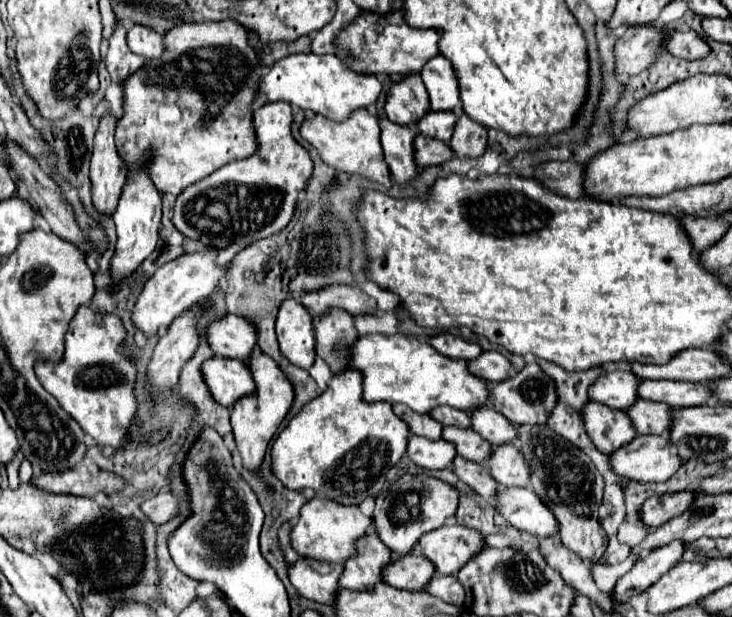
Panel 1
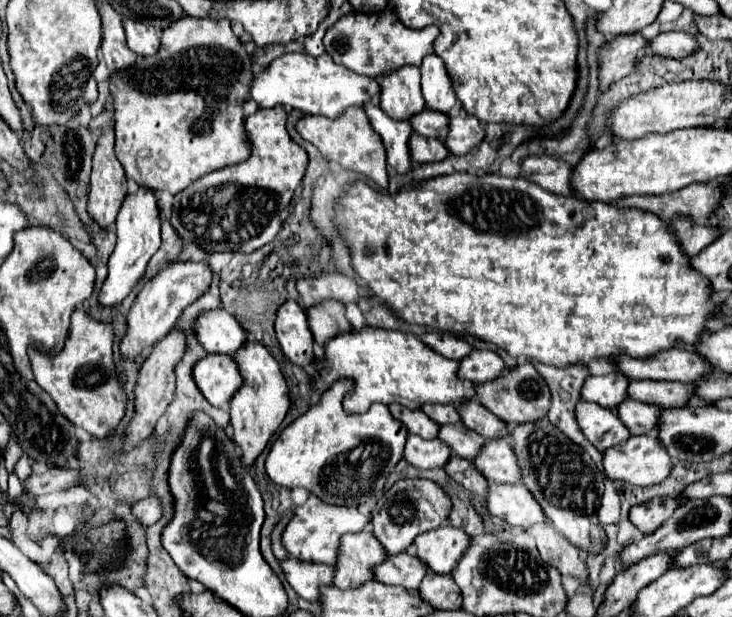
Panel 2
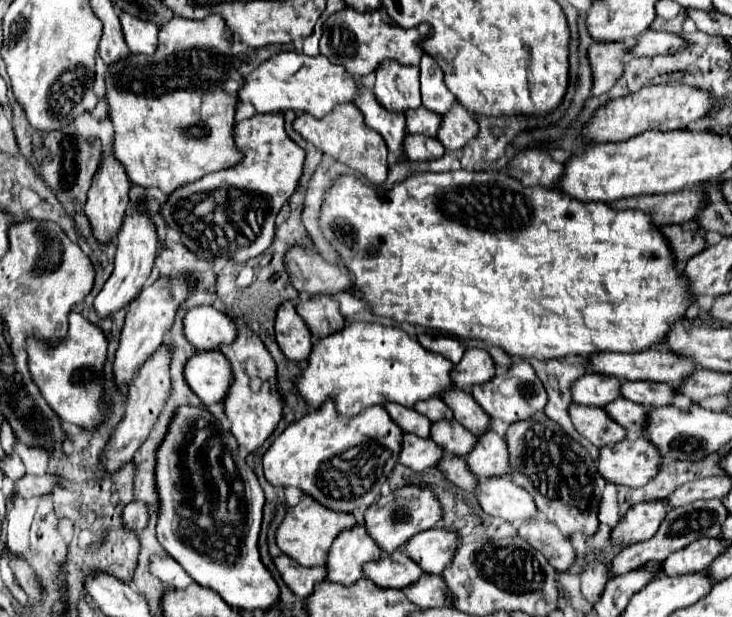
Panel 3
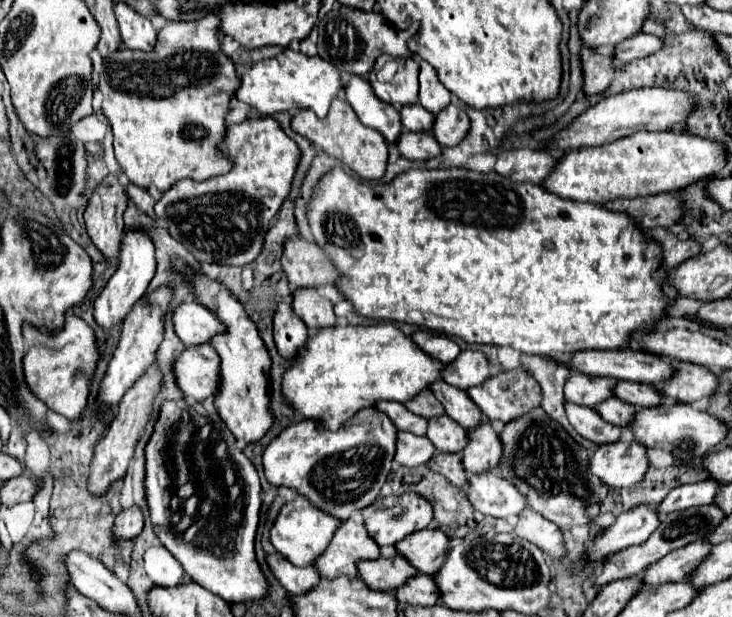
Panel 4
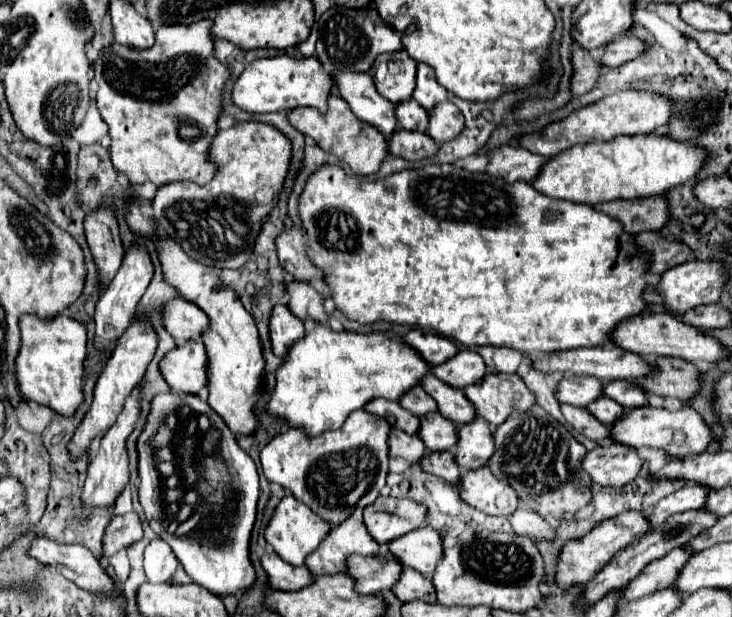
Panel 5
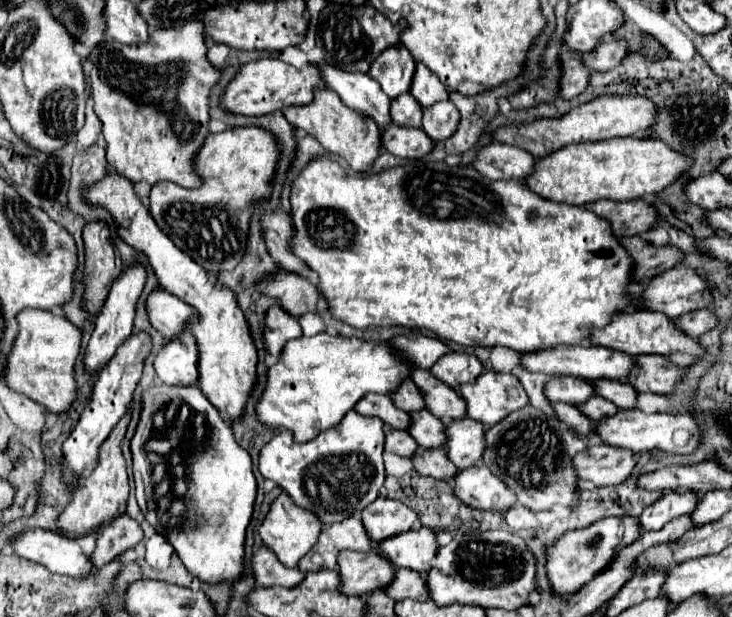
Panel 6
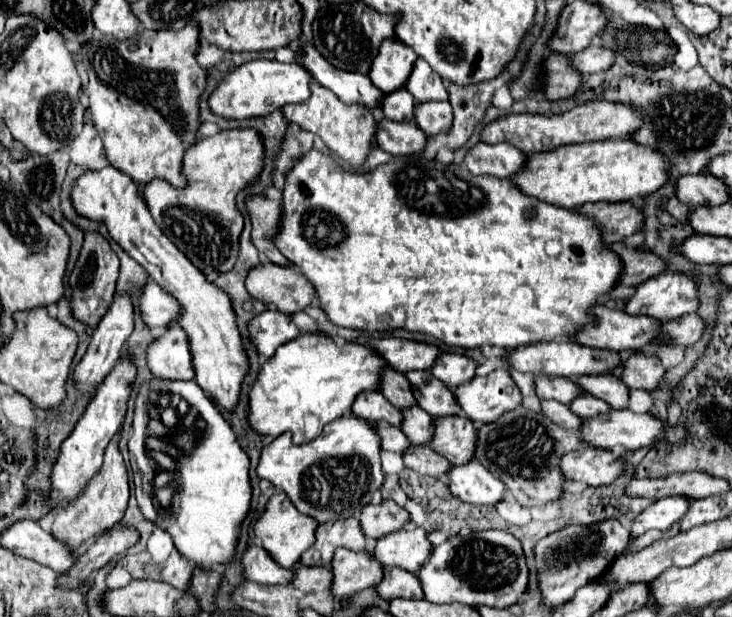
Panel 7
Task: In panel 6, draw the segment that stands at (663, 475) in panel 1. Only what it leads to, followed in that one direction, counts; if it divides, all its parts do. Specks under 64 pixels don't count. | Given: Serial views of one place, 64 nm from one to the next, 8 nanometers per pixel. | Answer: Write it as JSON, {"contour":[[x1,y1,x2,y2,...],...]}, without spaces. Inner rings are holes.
{"contour":[[610,444,588,446,574,456,574,468,580,480,590,480,596,486,622,484,636,468,632,450,622,450]]}

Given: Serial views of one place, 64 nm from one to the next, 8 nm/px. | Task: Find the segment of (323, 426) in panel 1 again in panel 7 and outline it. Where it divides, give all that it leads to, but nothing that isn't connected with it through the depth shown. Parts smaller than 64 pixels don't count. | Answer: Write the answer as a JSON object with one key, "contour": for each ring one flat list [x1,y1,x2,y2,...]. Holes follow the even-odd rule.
{"contour":[[350,412,348,416,330,422,322,434,308,444,292,444,290,432,276,436,262,448,256,472,260,478,270,480,276,488,284,490,302,514,312,516,320,524,358,518,360,510,370,504,372,494,384,482,380,436,374,424]]}

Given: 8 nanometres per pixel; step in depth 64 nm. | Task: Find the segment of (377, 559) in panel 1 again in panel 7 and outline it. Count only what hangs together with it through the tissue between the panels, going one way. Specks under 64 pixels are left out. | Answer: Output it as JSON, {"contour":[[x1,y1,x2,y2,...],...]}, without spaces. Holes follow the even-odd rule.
{"contour":[[356,518,320,524,316,530,316,542,314,542,314,546,310,546,310,550,306,550,302,554,300,564,330,568,334,550,340,546,350,548,354,552,364,550,366,538,362,534,360,522]]}

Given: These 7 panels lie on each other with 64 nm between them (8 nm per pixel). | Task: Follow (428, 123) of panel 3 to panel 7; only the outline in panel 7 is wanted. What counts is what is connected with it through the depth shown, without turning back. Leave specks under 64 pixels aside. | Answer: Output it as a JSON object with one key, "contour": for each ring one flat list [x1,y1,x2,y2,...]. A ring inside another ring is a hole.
{"contour":[[398,90,398,94,386,94,386,106,382,106,382,112,390,120,408,122,414,120,414,106,414,96,408,90]]}

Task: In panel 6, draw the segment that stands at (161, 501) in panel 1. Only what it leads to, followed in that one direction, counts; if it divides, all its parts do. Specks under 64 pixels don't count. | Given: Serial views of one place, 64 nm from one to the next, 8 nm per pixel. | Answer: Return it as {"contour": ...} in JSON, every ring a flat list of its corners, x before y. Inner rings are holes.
{"contour":[[116,516,114,522,108,522,108,526,102,528,102,534,96,542,96,550,90,556,94,560,96,570,100,570,104,564,126,552,128,548,134,548,142,540,142,528,140,524,128,516]]}

